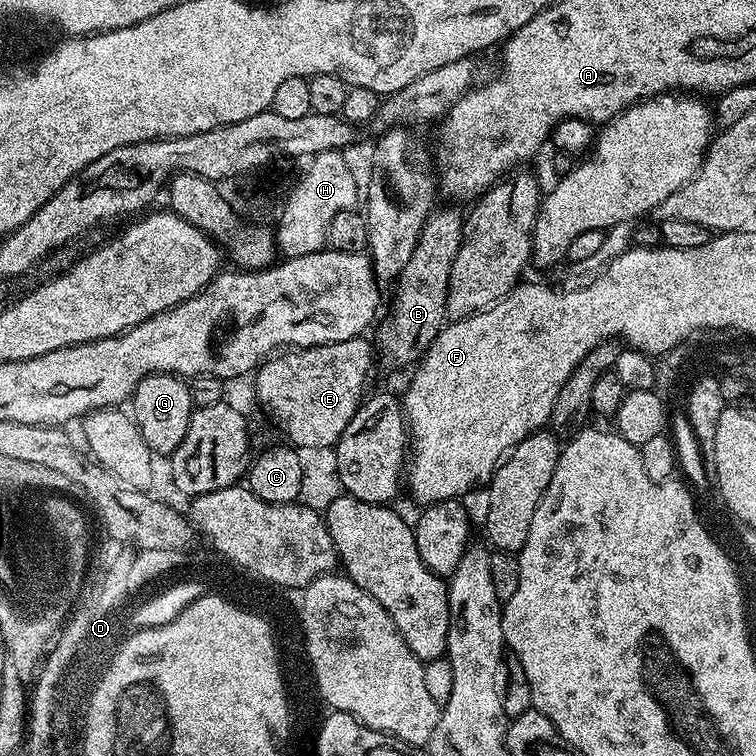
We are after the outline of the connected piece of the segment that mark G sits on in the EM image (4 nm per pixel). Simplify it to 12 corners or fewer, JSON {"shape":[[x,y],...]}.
{"shape":[[144,376],[130,415],[157,457],[178,450],[194,411],[187,379]]}

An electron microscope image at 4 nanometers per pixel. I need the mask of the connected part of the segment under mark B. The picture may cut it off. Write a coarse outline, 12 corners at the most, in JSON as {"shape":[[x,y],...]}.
{"shape":[[437,207],[374,344],[415,365],[446,323],[465,213]]}

